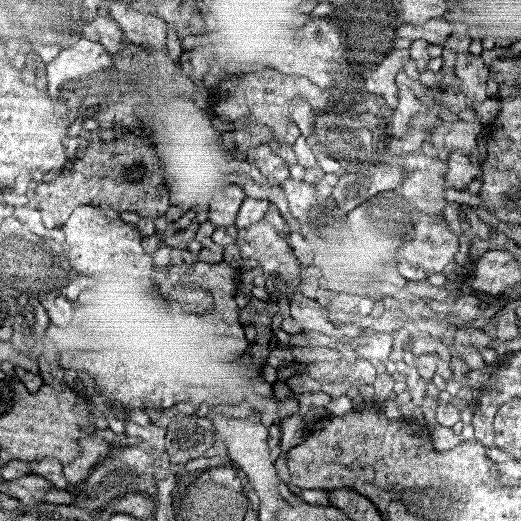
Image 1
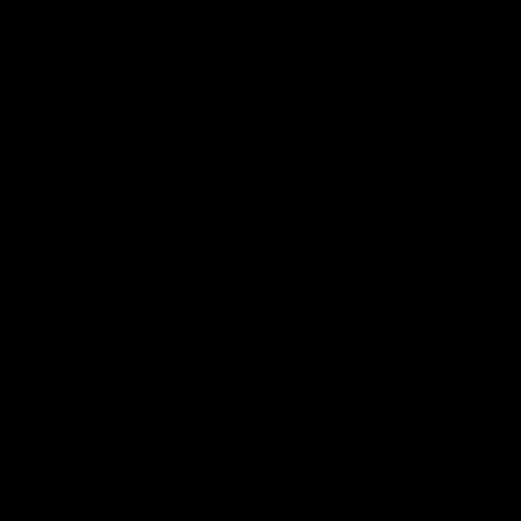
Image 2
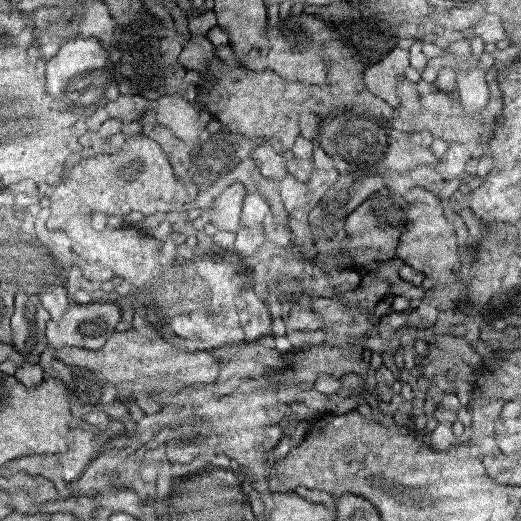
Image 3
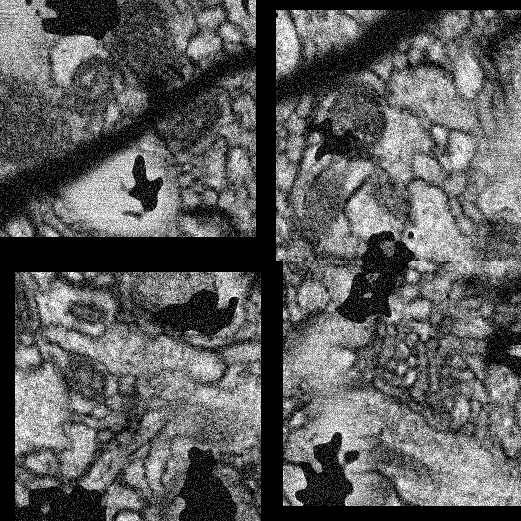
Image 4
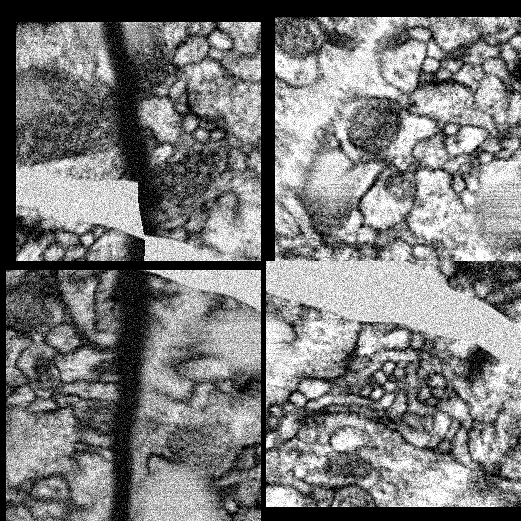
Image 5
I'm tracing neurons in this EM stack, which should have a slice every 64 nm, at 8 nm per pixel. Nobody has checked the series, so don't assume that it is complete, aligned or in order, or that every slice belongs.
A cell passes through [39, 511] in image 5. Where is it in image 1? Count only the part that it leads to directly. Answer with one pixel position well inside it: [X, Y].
[58, 496]

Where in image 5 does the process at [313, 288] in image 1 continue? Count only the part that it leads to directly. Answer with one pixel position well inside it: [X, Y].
[348, 254]

